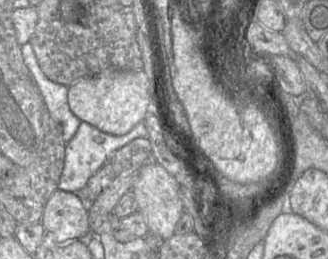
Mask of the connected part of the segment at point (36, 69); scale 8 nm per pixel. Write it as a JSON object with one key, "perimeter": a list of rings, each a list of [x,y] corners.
{"perimeter":[[[30,42],[22,45],[22,54],[51,117],[62,125],[63,139],[68,143],[82,122],[69,107],[68,86],[54,82],[46,76]]]}

